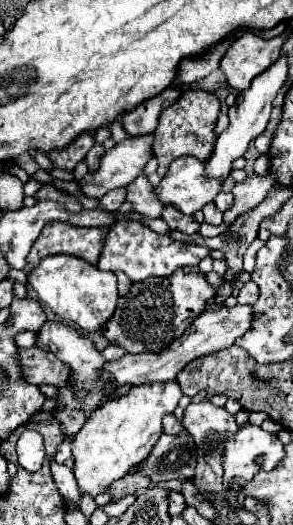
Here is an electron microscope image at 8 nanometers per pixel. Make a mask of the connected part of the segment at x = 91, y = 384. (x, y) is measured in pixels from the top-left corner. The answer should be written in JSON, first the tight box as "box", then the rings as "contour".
{"box":[36,321,116,439],"contour":[[[46,321],[46,325],[42,325],[42,331],[38,331],[36,337],[38,337],[36,345],[40,349],[54,353],[62,363],[70,367],[70,385],[66,385],[66,389],[58,387],[58,405],[54,409],[54,417],[58,419],[58,423],[62,423],[64,439],[72,439],[78,433],[78,429],[86,423],[86,417],[90,417],[90,413],[94,413],[94,409],[108,401],[116,391],[102,389],[102,381],[98,381],[98,373],[106,373],[104,369],[106,359],[86,335],[80,335],[74,327],[60,321]]]}

